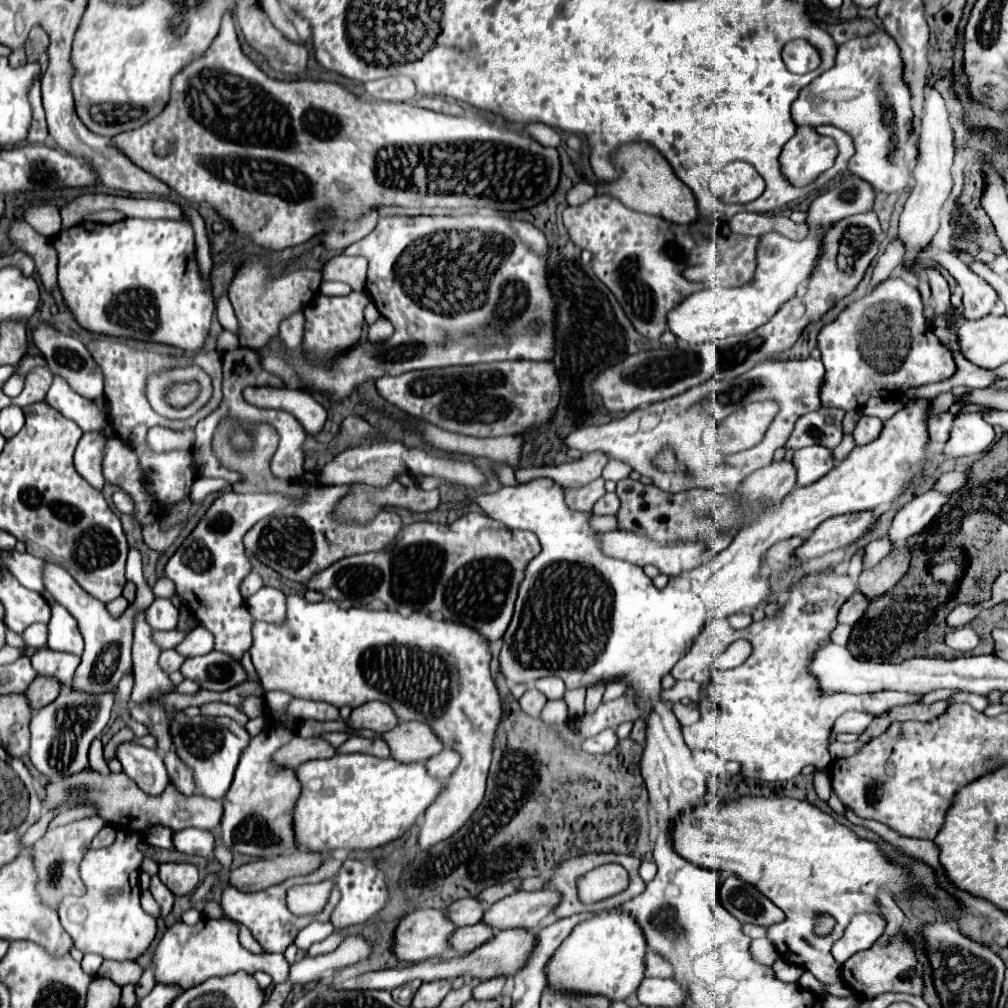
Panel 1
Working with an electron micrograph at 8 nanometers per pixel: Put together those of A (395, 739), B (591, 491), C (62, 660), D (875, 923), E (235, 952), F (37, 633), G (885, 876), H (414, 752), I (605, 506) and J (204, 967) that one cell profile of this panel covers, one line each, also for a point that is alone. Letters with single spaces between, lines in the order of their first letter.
A H
B
C
D
E J
F
G
I

